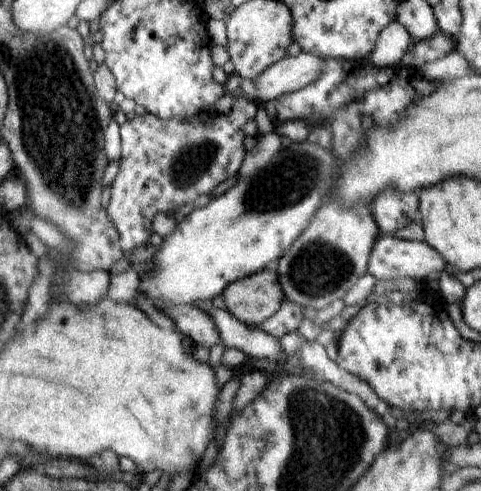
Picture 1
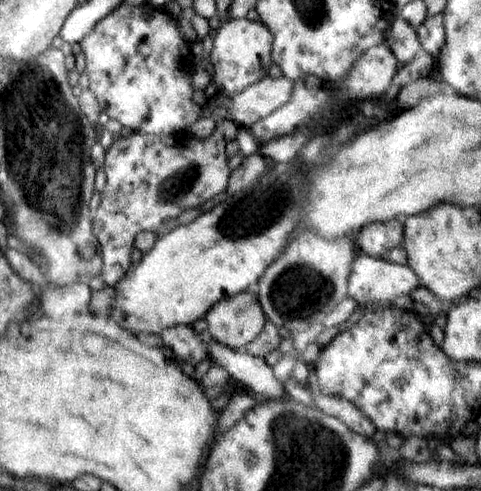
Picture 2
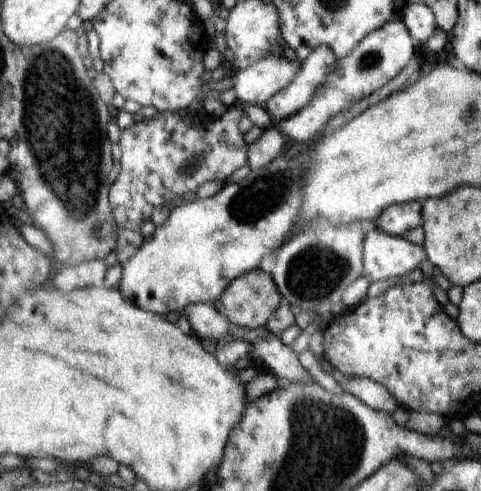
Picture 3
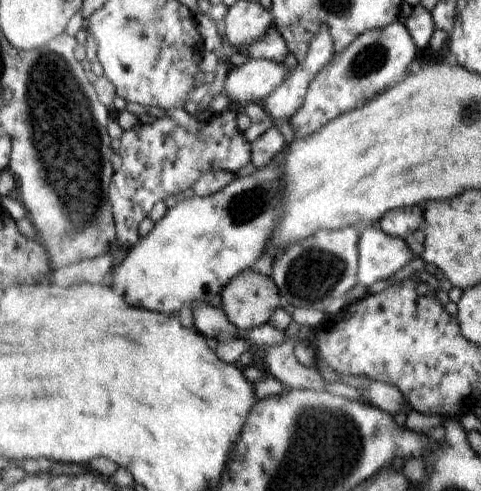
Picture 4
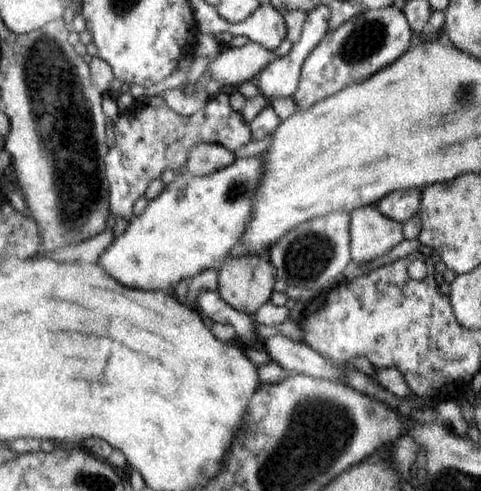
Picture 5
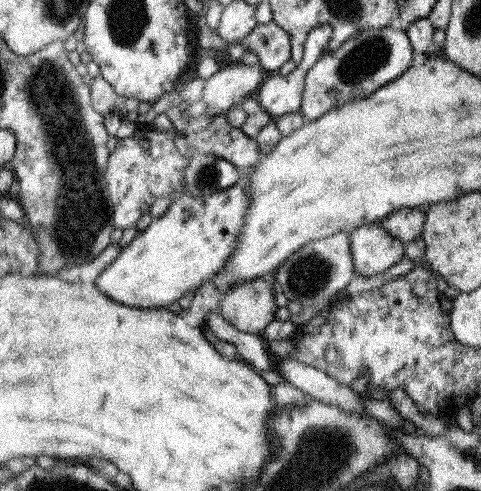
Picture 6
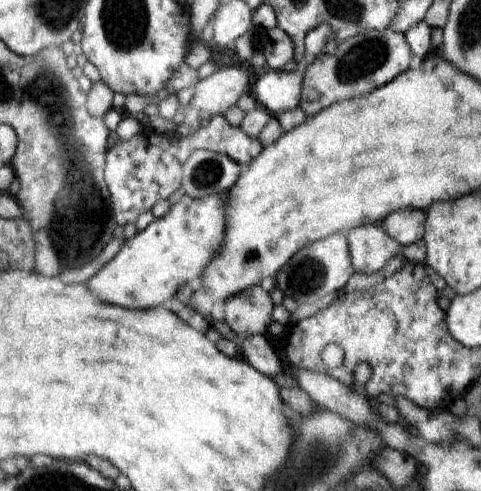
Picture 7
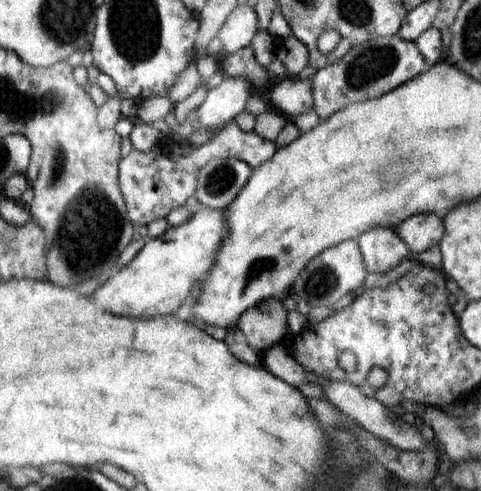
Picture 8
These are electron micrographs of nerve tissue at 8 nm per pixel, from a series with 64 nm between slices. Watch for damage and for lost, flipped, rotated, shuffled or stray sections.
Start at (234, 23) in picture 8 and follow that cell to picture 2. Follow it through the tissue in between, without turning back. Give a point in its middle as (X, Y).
(241, 57)

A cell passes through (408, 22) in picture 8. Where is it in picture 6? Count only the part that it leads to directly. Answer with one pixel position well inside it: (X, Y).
(421, 6)

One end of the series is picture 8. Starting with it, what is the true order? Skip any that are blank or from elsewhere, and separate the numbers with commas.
8, 7, 6, 5, 4, 3, 2, 1

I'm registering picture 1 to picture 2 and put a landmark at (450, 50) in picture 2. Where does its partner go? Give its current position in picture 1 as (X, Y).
(465, 27)

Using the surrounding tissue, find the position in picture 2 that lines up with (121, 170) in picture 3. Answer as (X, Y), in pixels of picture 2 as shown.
(105, 191)

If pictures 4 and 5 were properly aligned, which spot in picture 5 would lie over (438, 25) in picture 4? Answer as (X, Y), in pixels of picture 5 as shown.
(435, 7)

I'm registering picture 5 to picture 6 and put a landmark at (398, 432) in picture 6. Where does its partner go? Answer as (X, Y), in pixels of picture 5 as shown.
(393, 414)

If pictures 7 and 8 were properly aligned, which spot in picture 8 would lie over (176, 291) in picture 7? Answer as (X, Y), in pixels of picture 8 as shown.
(192, 299)

